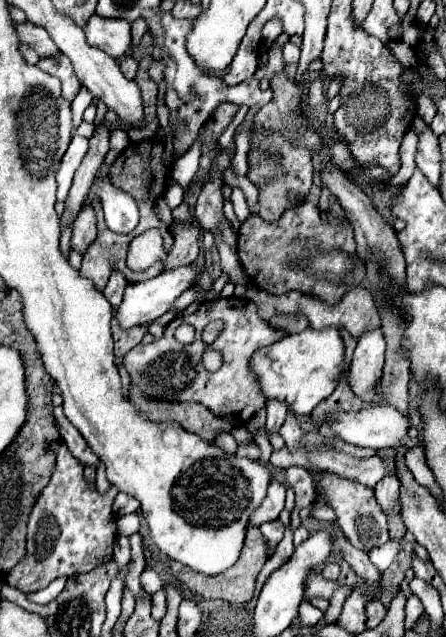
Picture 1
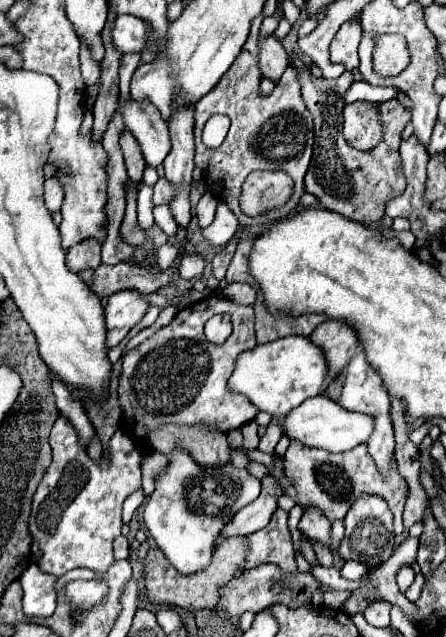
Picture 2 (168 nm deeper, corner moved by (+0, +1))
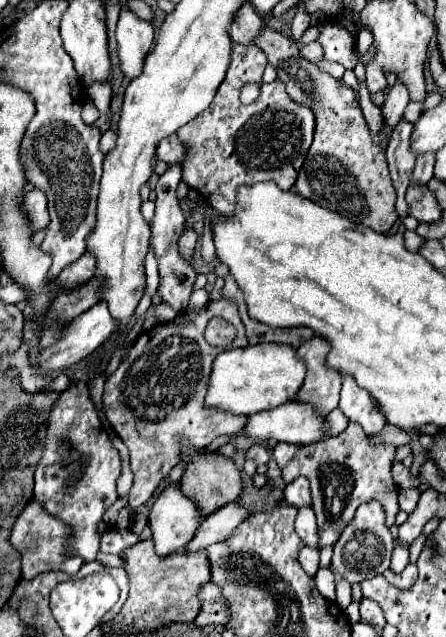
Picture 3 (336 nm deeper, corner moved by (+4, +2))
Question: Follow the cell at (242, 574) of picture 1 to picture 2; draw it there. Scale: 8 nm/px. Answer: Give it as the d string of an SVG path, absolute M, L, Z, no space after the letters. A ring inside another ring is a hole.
M230 537L230 539L222 539L216 543L216 551L212 553L212 563L196 573L184 575L180 571L176 571L168 559L164 557L164 553L160 553L158 549L148 551L146 559L144 559L144 579L146 579L146 599L150 603L156 605L172 605L172 607L184 607L184 609L214 609L220 595L218 589L222 585L226 585L232 577L236 577L240 571L240 565L246 559L246 547L248 547L248 539L246 537Z

